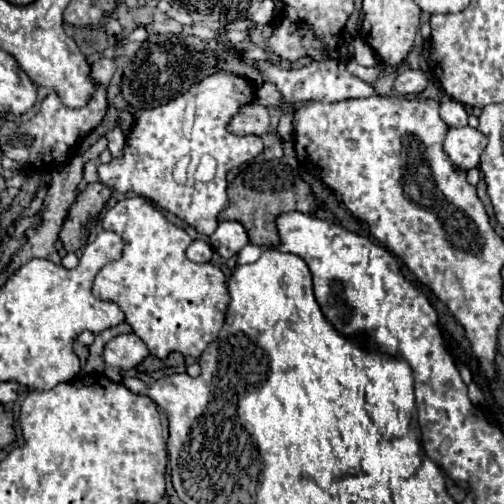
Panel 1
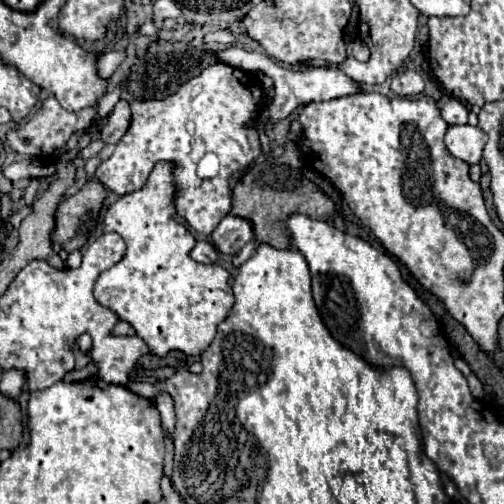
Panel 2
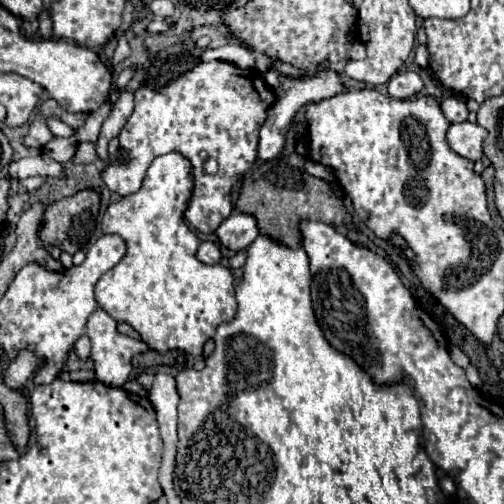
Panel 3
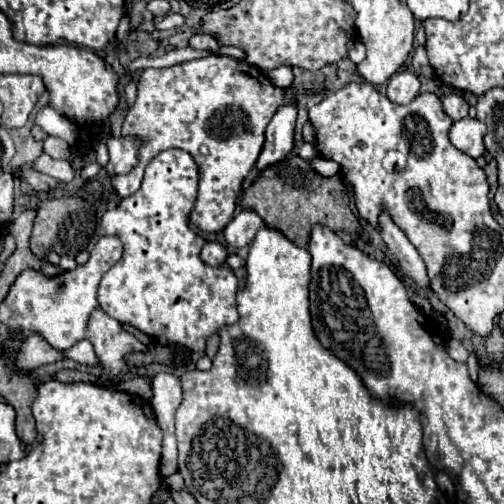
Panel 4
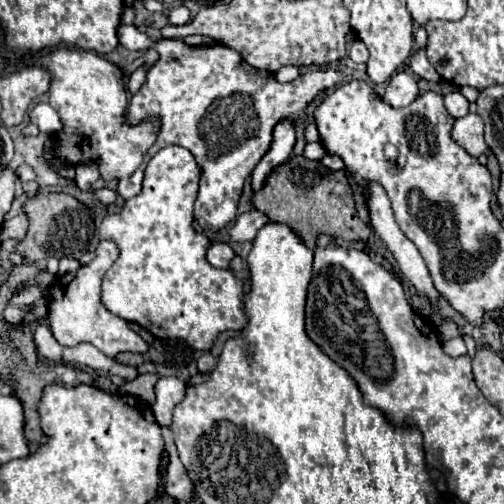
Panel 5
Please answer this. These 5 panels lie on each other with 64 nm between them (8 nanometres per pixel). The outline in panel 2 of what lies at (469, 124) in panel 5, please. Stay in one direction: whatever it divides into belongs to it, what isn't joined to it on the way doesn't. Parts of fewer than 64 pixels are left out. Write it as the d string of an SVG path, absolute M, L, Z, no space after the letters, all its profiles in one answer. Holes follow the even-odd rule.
M464 124L464 126L450 126L444 142L446 142L448 152L454 158L464 160L466 164L472 166L472 164L480 162L484 144L488 142L488 136L484 140L484 132L480 128Z

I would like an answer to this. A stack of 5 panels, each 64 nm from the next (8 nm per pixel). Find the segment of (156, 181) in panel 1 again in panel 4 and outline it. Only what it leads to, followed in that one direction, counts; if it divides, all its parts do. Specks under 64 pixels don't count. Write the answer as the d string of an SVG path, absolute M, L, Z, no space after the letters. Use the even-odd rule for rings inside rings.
M210 56L210 58L200 58L192 62L184 62L172 68L162 68L162 70L144 70L138 82L138 96L134 106L128 110L126 120L124 120L124 136L138 136L140 148L138 148L138 166L132 168L128 174L114 174L110 178L110 184L114 190L126 198L134 194L140 188L144 168L148 162L168 150L168 148L180 148L186 150L194 162L198 164L200 172L200 182L198 182L198 196L196 204L190 214L190 222L200 228L202 232L220 232L230 220L232 212L236 208L236 198L240 192L240 186L252 166L256 164L256 158L262 150L264 144L264 128L276 108L280 104L292 102L294 90L292 88L276 88L262 72L256 68L242 64L238 60L226 58L226 56Z

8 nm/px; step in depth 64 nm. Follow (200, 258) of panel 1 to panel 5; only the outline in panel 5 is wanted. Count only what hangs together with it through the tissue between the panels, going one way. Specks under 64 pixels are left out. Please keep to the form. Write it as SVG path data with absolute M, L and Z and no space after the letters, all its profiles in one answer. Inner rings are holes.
M212 242L210 248L206 250L206 260L214 266L214 268L228 268L230 260L234 258L234 252L228 244L220 244L220 242Z

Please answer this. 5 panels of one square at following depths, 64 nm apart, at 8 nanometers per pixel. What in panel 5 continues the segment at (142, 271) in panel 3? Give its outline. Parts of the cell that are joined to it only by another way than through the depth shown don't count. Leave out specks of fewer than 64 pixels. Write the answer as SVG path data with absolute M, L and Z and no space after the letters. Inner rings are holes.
M166 146L148 162L142 192L126 200L120 212L110 212L104 216L100 224L100 238L114 240L120 248L120 256L102 280L102 304L114 316L140 324L150 334L156 330L166 334L158 338L184 340L194 350L208 352L220 332L244 328L246 316L242 310L242 280L238 280L232 270L218 270L206 262L204 254L210 246L210 240L202 232L196 232L192 226L198 182L200 168L194 156L186 148Z

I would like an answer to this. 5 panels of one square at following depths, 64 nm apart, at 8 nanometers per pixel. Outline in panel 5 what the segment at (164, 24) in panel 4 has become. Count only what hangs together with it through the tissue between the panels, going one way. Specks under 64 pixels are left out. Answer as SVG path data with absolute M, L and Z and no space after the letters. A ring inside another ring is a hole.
M178 6L168 14L168 24L170 26L184 26L188 20L190 20L190 12L184 6Z

